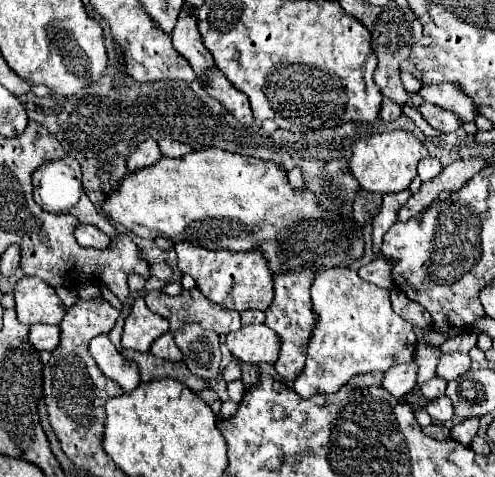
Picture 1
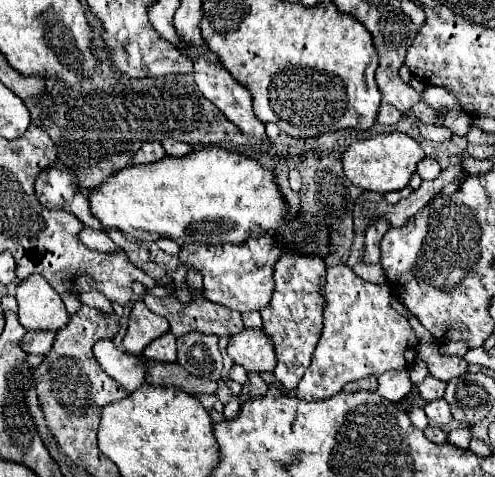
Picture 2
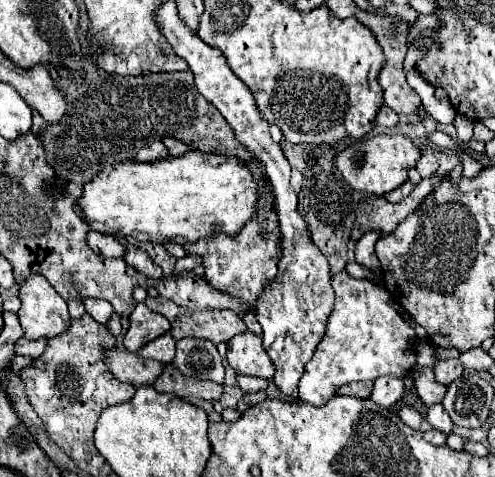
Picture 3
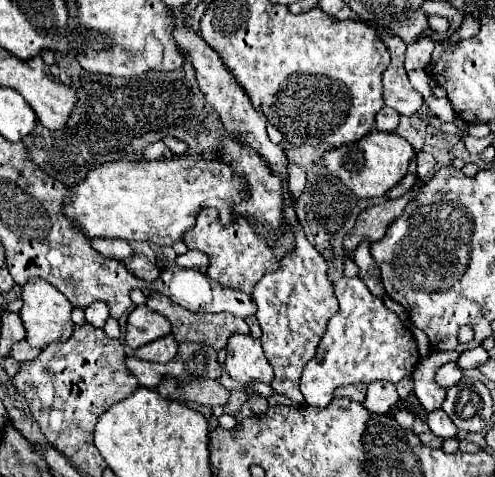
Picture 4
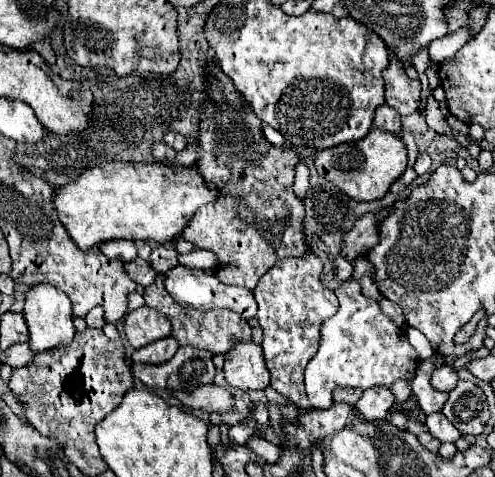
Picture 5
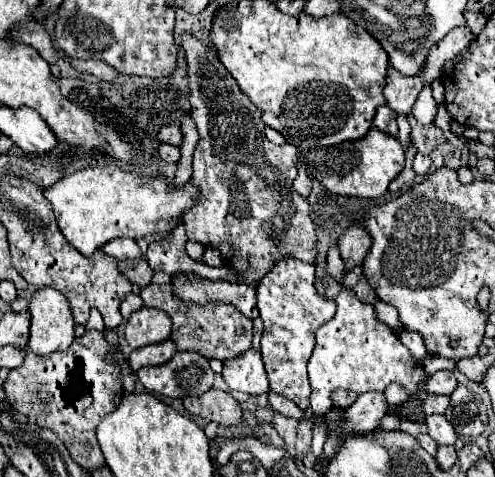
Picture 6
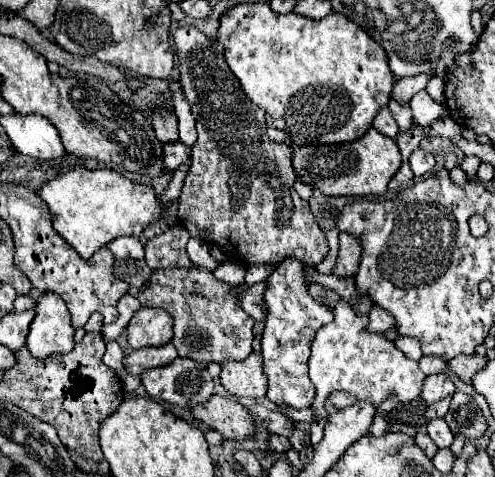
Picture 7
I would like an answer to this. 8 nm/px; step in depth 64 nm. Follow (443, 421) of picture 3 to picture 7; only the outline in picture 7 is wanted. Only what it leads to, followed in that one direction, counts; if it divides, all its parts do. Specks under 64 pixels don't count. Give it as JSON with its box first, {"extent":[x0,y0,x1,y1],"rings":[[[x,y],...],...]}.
{"extent":[428,418,454,448],"rings":[[[436,418],[436,420],[428,420],[428,436],[432,438],[432,442],[438,448],[448,448],[454,442],[454,434],[448,428],[444,418]]]}

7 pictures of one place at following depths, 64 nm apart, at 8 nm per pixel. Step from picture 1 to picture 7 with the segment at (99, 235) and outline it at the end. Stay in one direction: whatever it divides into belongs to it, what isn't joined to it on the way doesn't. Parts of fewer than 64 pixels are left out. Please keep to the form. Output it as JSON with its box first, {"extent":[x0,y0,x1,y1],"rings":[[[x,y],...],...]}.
{"extent":[106,238,144,260],"rings":[[[116,238],[112,240],[108,246],[106,246],[118,260],[124,260],[124,258],[144,258],[144,246],[140,244],[138,238]]]}

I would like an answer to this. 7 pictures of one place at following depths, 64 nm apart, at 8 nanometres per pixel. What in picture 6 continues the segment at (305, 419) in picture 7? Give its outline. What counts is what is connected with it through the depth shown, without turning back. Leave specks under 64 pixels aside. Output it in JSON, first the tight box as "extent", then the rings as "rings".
{"extent":[268,391,303,420],"rings":[[[269,391],[268,398],[273,410],[286,417],[291,417],[297,420],[301,420],[303,418],[303,411],[286,397]]]}

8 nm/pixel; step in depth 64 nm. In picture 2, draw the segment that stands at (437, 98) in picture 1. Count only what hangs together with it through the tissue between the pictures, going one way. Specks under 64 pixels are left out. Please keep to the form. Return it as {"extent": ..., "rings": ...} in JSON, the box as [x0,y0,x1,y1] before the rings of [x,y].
{"extent":[422,85,462,111],"rings":[[[427,85],[422,92],[422,100],[433,109],[447,107],[448,109],[456,109],[462,111],[457,98],[442,86]]]}

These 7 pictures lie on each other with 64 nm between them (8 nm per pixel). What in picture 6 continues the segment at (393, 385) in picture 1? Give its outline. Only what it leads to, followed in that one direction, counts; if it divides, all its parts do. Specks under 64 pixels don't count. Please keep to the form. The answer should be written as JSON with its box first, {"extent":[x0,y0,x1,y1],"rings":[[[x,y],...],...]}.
{"extent":[340,392,388,436],"rings":[[[364,392],[350,408],[346,408],[340,432],[344,432],[344,436],[348,436],[348,432],[372,432],[386,412],[388,404],[384,392]]]}

